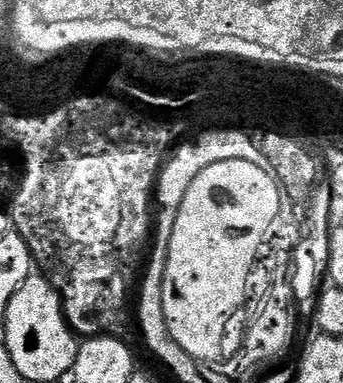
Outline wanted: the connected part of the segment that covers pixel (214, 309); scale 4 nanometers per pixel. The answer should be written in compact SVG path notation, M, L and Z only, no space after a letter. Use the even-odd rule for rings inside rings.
M223 160L223 164L211 164L211 168L203 168L195 180L191 180L191 188L187 188L187 196L183 196L183 204L177 213L177 219L169 241L169 255L165 261L163 276L163 316L167 320L169 335L187 352L194 362L201 358L225 358L231 348L235 348L239 330L233 322L229 322L229 314L237 310L237 302L241 302L241 286L245 286L245 270L249 270L249 258L253 258L253 246L257 246L257 238L261 238L261 230L269 226L269 218L277 214L277 190L273 190L273 182L269 182L269 170L259 168L256 164L247 164L247 160Z

